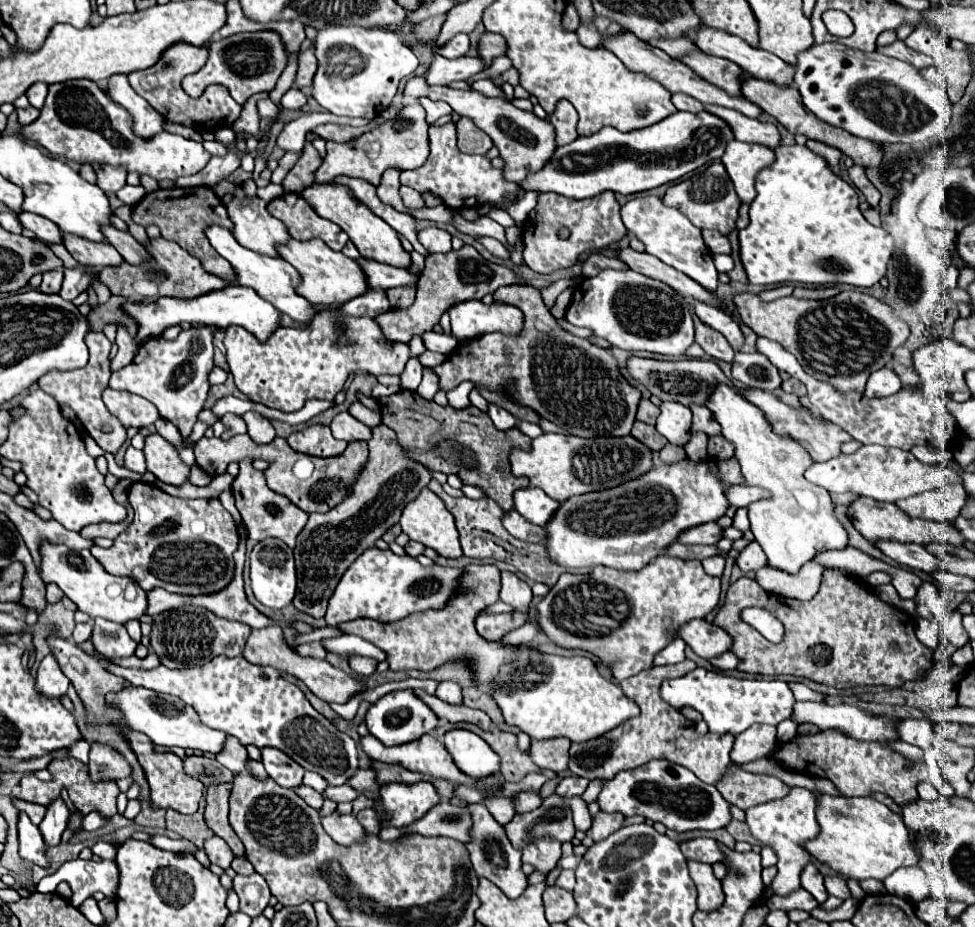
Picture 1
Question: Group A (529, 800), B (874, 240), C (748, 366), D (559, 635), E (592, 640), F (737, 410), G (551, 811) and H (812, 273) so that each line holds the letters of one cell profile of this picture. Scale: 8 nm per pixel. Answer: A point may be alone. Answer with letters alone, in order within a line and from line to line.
A
B H
C
D E
F
G

